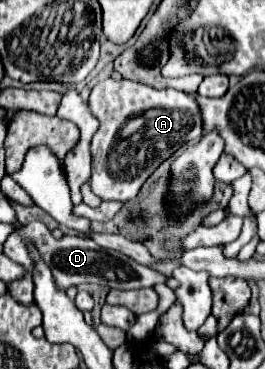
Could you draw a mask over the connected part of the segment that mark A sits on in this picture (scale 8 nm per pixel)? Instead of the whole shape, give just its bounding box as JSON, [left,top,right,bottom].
[89,79,203,201]

